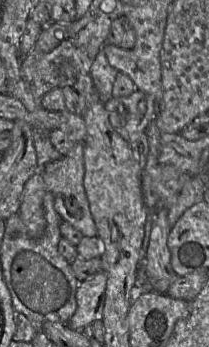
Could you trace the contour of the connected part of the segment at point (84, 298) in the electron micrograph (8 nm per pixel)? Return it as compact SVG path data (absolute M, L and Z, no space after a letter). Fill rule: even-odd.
M100 272L80 282L76 291L77 309L68 322L70 329L82 329L103 318L107 275Z

